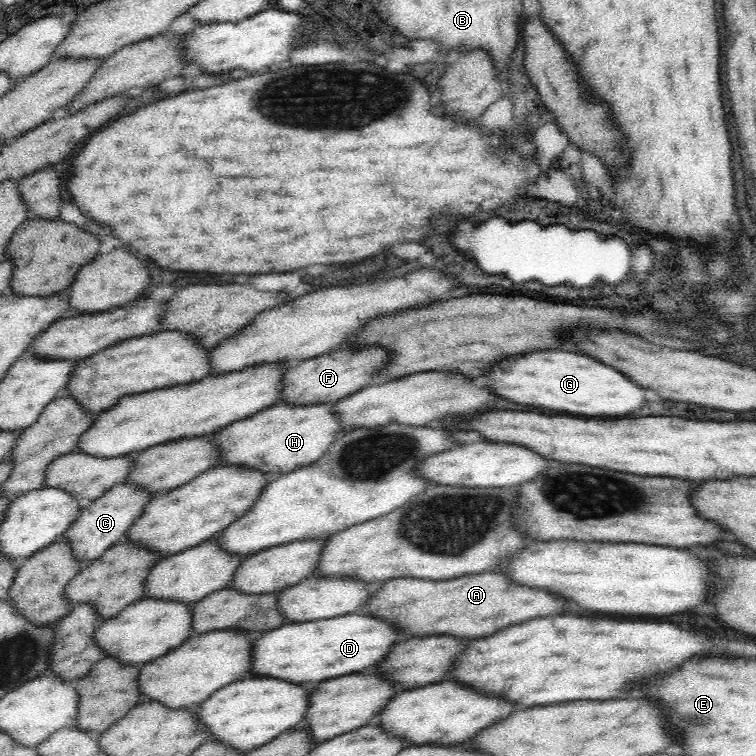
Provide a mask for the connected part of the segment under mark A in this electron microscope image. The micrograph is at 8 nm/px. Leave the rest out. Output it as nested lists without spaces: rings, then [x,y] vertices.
[[[496,570],[434,582],[410,577],[390,579],[379,585],[368,604],[372,614],[390,622],[398,622],[402,632],[408,634],[430,636],[454,632],[454,636],[480,638],[490,636],[502,628],[526,622],[530,618],[562,614],[568,600],[550,594],[552,592],[546,589],[514,583],[506,573]]]

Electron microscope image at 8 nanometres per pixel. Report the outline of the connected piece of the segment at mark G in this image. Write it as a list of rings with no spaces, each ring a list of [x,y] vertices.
[[[566,350],[532,352],[520,358],[504,360],[492,370],[490,386],[504,398],[518,404],[532,404],[582,416],[626,416],[642,410],[648,402],[644,388],[624,376],[624,372],[592,356]]]

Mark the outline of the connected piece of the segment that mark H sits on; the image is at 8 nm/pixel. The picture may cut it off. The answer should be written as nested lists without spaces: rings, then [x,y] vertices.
[[[278,402],[253,416],[233,422],[216,431],[219,448],[223,450],[219,464],[244,465],[260,469],[272,476],[289,473],[316,462],[344,431],[334,404],[293,406]]]

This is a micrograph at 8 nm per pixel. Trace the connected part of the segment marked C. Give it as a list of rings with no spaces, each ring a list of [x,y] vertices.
[[[126,481],[114,485],[100,498],[93,500],[80,510],[78,521],[66,532],[62,539],[72,543],[74,555],[82,561],[94,561],[102,556],[106,550],[110,550],[116,543],[124,541],[128,530],[135,526],[152,498],[156,494],[150,489],[138,485],[132,481]]]

